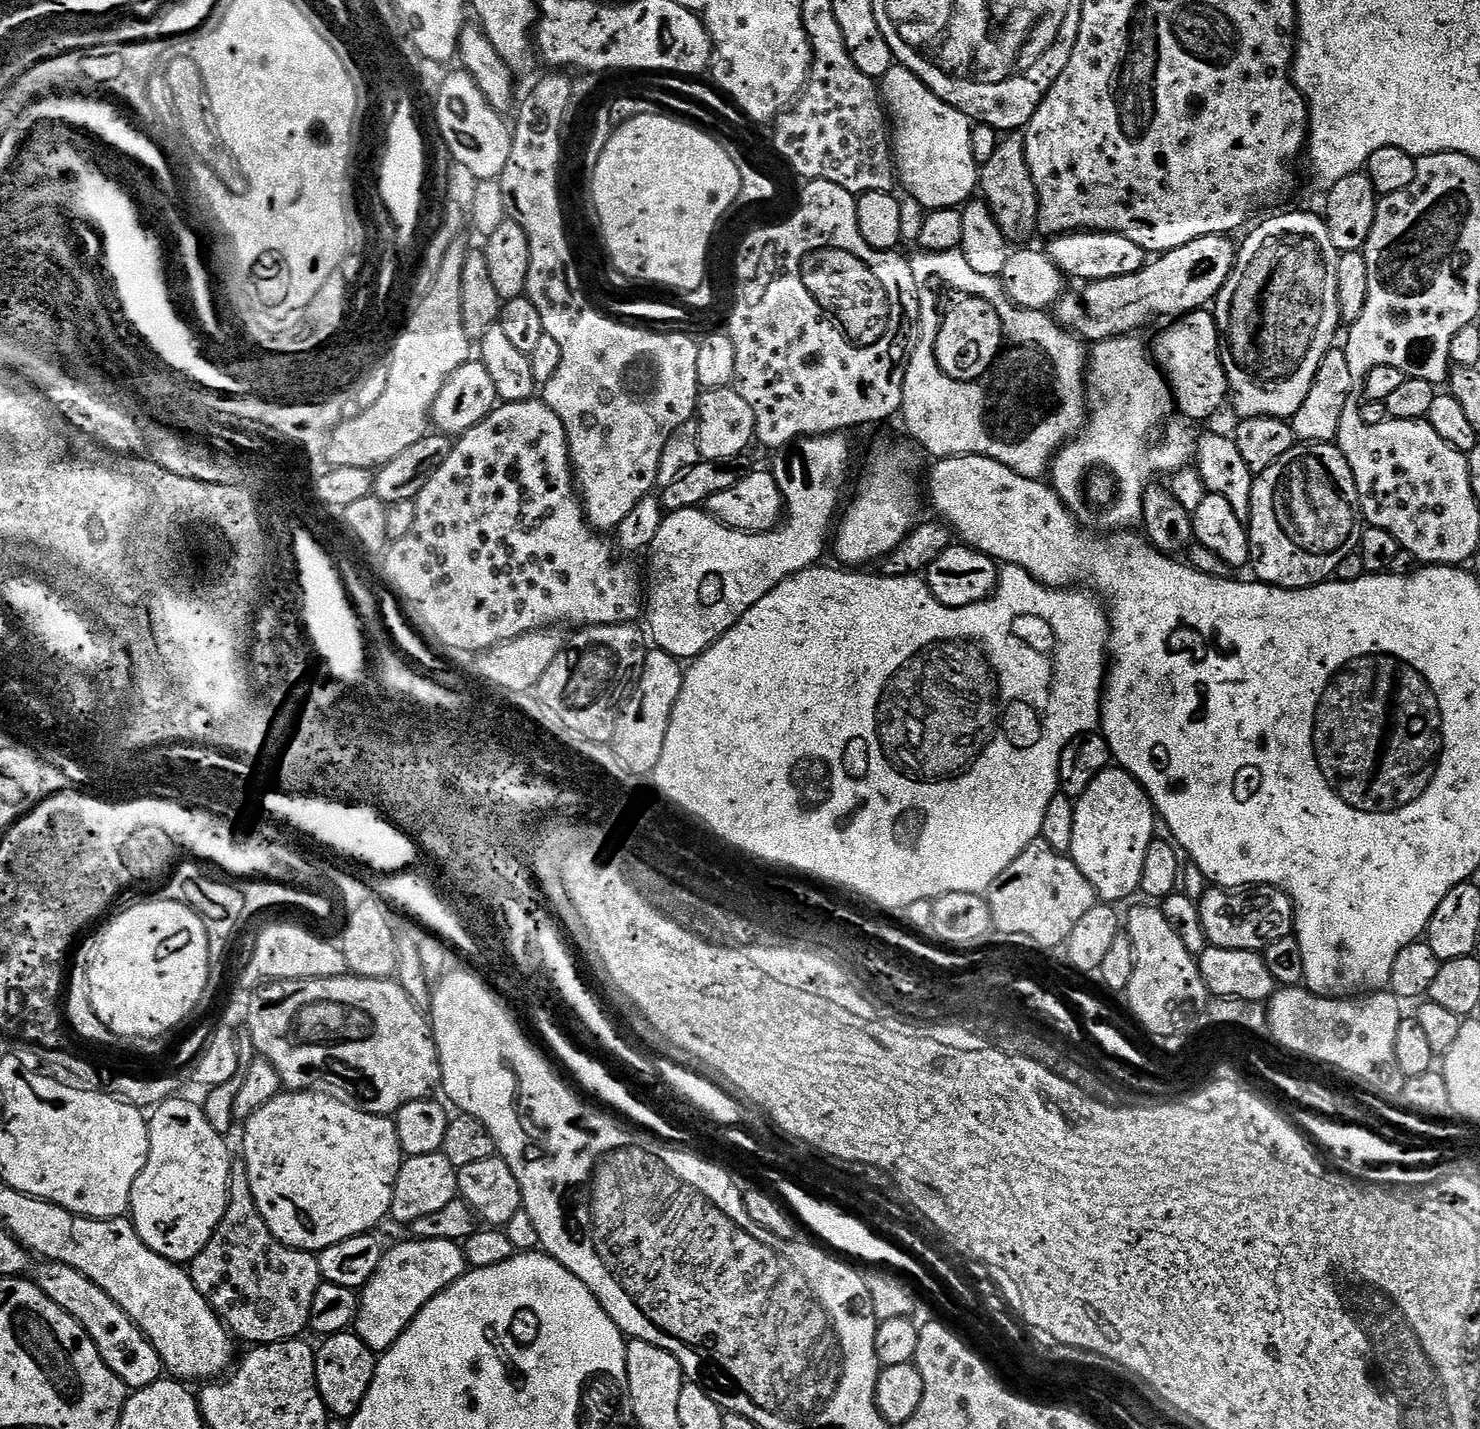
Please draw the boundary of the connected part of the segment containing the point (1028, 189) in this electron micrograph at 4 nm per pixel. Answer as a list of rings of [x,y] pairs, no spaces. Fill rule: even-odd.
[[[1023,133],[1005,135],[996,150],[979,169],[978,190],[984,202],[998,222],[1003,238],[1009,244],[1022,246],[1029,243],[1039,229],[1040,203],[1037,200],[1037,188],[1030,174],[1025,158]]]

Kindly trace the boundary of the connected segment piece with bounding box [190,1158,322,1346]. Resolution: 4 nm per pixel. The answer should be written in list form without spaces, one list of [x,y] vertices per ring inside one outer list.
[[[243,1158],[232,1161],[226,1214],[222,1222],[218,1222],[214,1238],[210,1238],[210,1242],[206,1242],[203,1250],[190,1262],[190,1275],[202,1298],[206,1298],[208,1305],[223,1320],[229,1333],[237,1341],[245,1340],[248,1346],[277,1344],[283,1340],[303,1337],[309,1331],[310,1306],[314,1306],[314,1294],[322,1282],[319,1259],[300,1248],[288,1248],[272,1233],[270,1226],[266,1226],[254,1202],[254,1194],[250,1190],[250,1174]]]

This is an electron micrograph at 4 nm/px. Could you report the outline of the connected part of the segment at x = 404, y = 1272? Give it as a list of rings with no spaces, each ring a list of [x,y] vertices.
[[[407,1239],[385,1251],[382,1262],[378,1262],[378,1270],[359,1293],[360,1309],[354,1331],[377,1354],[387,1352],[398,1342],[426,1302],[439,1292],[445,1292],[459,1276],[469,1271],[468,1259],[457,1241]]]

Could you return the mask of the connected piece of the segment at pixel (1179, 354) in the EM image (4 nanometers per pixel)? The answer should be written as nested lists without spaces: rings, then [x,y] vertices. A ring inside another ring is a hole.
[[[1197,310],[1189,312],[1177,319],[1173,328],[1162,333],[1156,340],[1156,356],[1159,367],[1166,373],[1166,379],[1174,393],[1174,404],[1192,420],[1208,420],[1229,399],[1228,375],[1224,373],[1224,357],[1222,355],[1222,337],[1216,317],[1211,311]]]

